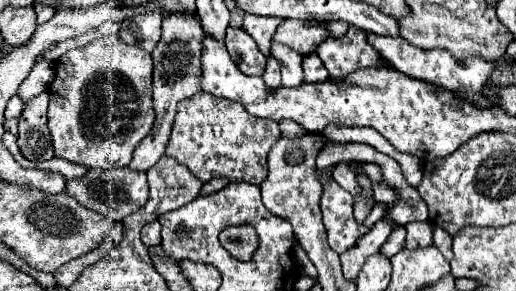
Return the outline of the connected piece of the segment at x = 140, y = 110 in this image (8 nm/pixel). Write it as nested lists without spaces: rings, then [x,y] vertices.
[[[103,36],[83,48],[65,52],[55,62],[55,80],[49,94],[49,130],[53,148],[59,158],[83,164],[89,168],[121,168],[131,162],[135,146],[153,126],[153,100],[151,100],[151,54],[121,42],[117,36]]]

